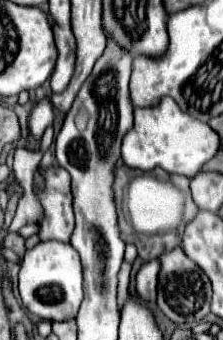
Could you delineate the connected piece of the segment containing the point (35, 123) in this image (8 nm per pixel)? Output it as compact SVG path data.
M42 98L30 112L28 116L28 130L30 130L30 136L40 142L46 128L54 124L54 110L52 110L52 104L50 104L50 98Z

